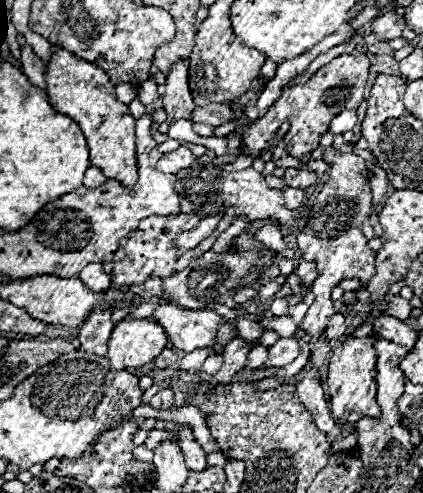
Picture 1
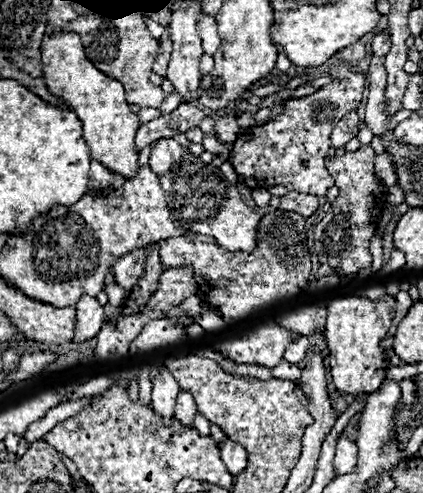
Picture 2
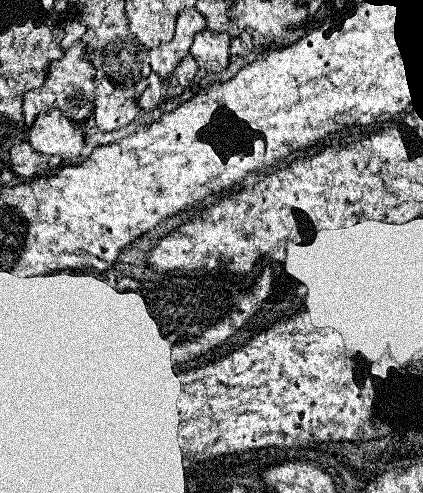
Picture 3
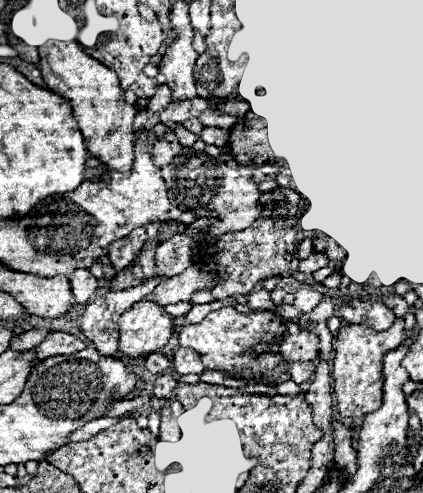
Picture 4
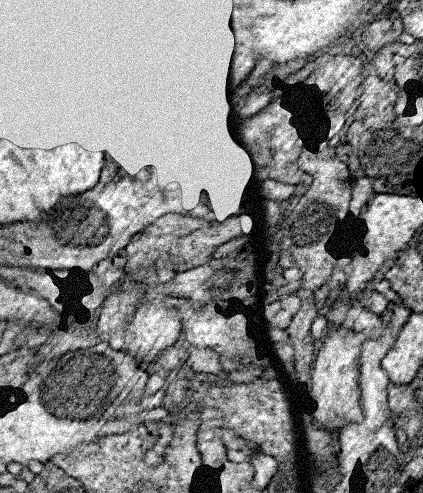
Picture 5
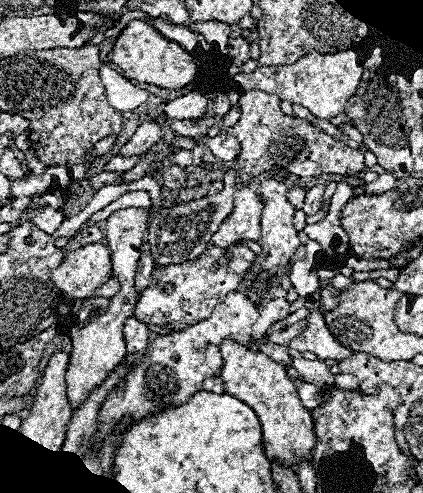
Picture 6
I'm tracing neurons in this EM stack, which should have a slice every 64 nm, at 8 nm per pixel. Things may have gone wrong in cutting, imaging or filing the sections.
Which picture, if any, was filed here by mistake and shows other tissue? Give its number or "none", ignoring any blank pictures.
3

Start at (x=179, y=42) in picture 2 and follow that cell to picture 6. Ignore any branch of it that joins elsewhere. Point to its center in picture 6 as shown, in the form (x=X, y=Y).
(x=317, y=338)

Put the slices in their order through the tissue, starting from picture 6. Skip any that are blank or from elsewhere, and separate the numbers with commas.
6, 1, 5, 4, 2

